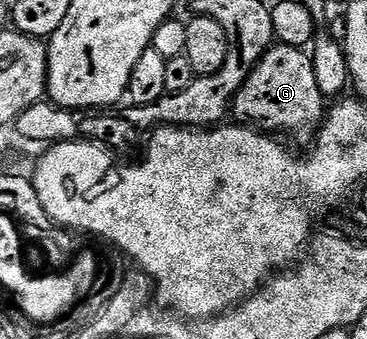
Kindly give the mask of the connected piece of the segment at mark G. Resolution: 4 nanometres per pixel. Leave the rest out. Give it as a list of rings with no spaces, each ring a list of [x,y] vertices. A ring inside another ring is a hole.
[[[273,44],[236,93],[230,113],[237,122],[255,127],[261,134],[289,133],[298,144],[311,146],[326,116],[326,98],[318,91],[311,56],[302,49]]]

